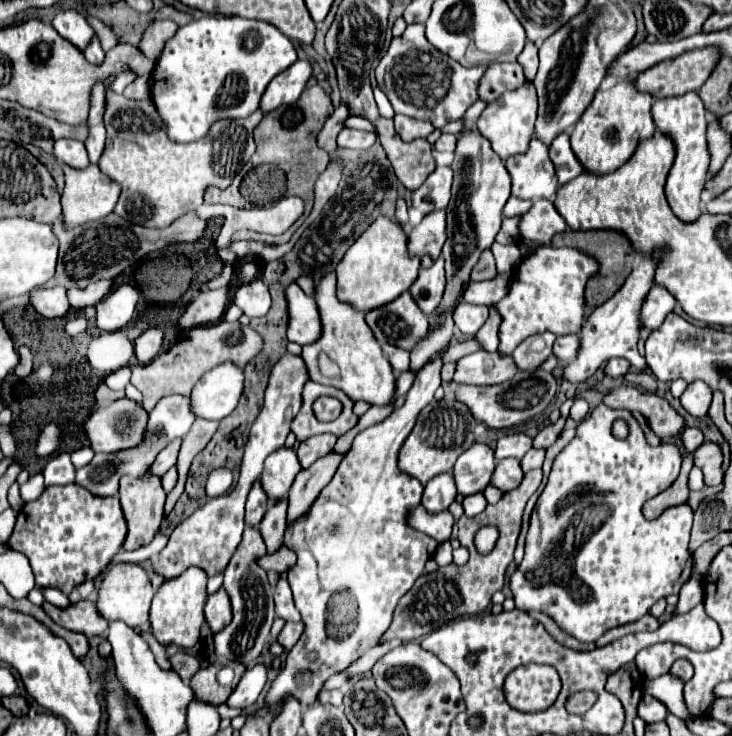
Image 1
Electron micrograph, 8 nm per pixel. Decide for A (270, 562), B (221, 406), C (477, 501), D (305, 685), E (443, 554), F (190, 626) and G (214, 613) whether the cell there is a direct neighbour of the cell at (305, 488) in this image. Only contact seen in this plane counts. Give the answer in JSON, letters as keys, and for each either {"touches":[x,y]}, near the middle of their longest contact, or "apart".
{"A":"apart","B":"apart","C":"apart","D":{"touches":[315,498]},"E":"apart","F":"apart","G":"apart"}

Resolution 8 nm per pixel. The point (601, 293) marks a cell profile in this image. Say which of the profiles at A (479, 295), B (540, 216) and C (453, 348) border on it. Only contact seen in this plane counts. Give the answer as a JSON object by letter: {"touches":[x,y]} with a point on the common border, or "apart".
{"A":"apart","B":{"touches":[555,234]},"C":"apart"}

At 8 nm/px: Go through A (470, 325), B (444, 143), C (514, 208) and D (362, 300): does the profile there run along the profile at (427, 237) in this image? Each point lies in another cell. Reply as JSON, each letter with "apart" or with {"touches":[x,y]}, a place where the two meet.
{"A":"apart","B":"apart","C":"apart","D":{"touches":[408,249]}}

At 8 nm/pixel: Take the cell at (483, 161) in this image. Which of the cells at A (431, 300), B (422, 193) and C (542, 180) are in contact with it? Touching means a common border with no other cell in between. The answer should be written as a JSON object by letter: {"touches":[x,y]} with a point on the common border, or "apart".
{"A":{"touches":[445,283]},"B":{"touches":[451,186]},"C":{"touches":[509,175]}}

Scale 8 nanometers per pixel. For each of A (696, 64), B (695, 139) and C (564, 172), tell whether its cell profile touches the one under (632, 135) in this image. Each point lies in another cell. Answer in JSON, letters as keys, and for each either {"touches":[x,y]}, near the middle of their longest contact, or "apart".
{"A":{"touches":[642,91]},"B":{"touches":[651,115]},"C":{"touches":[574,153]}}

